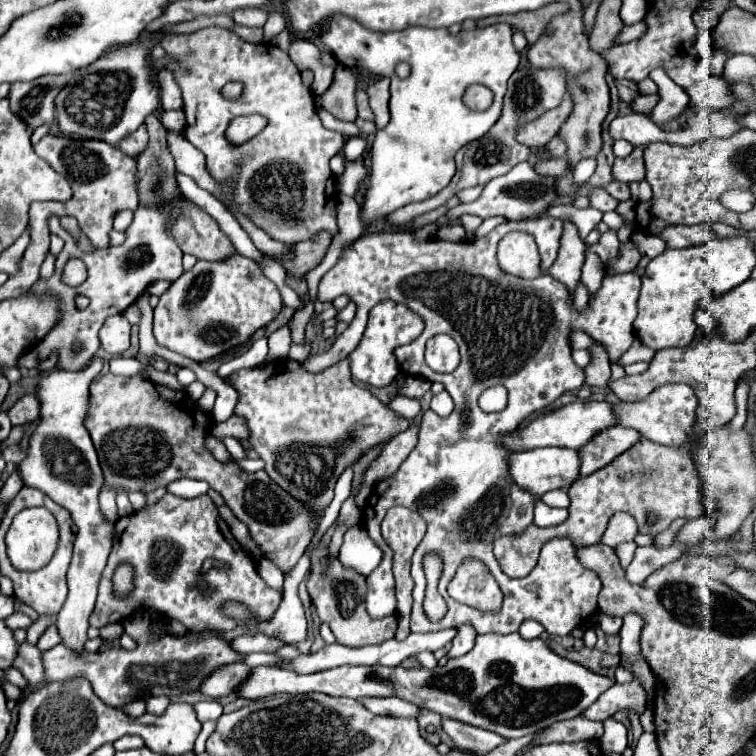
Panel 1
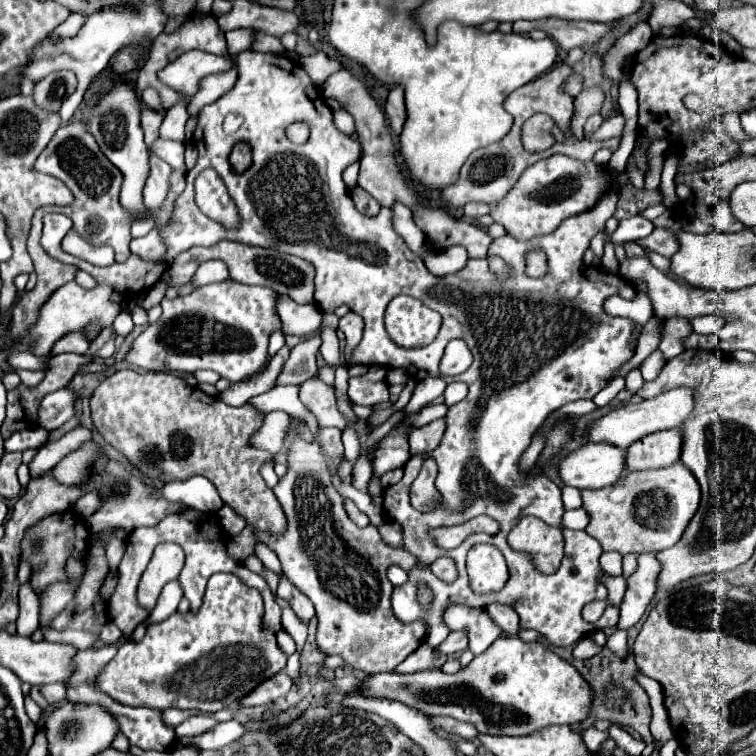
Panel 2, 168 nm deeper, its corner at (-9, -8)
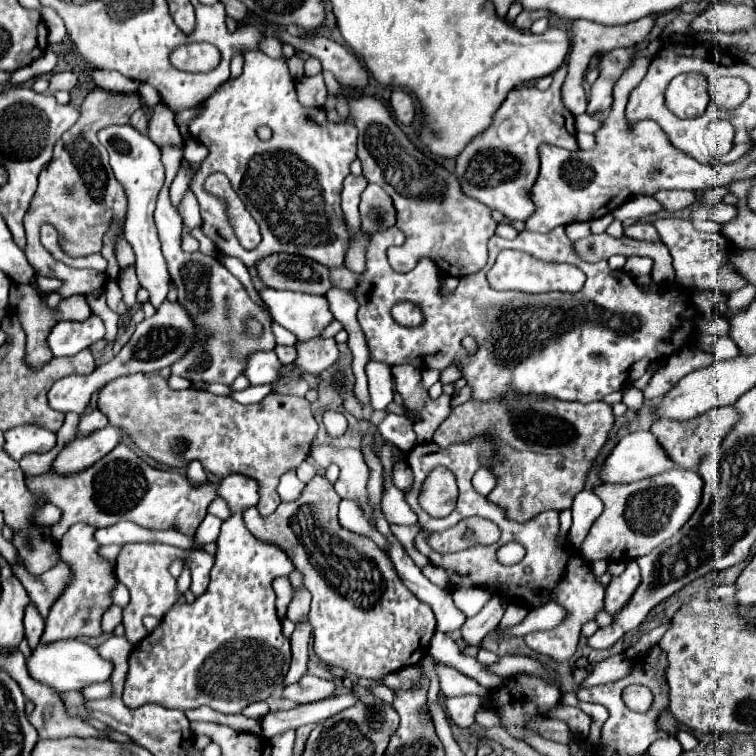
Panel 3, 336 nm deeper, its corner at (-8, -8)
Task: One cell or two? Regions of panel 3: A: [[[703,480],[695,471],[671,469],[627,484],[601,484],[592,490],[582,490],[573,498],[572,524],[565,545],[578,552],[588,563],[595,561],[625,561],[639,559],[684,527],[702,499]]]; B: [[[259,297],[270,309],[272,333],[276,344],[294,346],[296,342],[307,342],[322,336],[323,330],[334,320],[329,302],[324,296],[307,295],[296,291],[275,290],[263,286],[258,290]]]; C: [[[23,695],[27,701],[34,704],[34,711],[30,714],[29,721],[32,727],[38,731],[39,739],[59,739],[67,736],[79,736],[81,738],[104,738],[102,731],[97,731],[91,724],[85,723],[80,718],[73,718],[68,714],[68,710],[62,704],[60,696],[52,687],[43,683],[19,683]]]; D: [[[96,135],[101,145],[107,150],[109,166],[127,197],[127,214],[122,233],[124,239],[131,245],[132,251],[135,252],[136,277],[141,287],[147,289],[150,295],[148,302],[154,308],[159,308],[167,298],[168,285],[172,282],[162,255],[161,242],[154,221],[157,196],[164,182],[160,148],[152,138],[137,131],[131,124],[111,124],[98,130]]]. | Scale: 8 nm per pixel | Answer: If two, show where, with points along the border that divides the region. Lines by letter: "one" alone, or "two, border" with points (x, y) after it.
A: two, border (592, 490), (602, 503), (603, 509), (584, 536), (578, 552)
B: two, border (272, 320), (276, 320), (286, 328), (297, 341)
C: one
D: one

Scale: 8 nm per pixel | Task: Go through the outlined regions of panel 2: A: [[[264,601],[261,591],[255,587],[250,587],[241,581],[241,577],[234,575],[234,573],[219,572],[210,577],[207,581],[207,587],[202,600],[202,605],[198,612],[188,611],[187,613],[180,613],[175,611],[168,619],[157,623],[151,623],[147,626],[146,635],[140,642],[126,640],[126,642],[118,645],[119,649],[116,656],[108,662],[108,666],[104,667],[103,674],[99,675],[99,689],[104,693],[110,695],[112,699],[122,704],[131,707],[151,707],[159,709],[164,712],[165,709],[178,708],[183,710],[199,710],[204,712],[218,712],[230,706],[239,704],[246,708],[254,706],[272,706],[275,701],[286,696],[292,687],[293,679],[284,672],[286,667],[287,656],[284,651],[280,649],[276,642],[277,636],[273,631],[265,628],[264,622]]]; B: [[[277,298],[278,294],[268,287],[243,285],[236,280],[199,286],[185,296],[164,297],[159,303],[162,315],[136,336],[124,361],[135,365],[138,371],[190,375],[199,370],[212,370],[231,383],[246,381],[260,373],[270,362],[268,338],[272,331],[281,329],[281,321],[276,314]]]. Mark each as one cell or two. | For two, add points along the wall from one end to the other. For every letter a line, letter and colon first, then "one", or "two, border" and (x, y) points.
A: two, border (283, 670), (262, 681), (243, 697), (239, 703)
B: one

